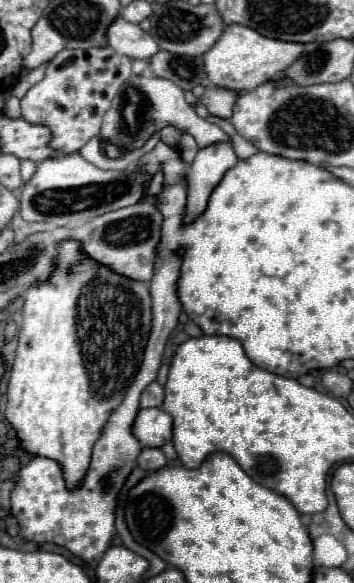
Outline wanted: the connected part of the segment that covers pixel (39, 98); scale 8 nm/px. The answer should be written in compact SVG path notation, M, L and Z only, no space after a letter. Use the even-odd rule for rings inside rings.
M110 46L104 50L62 50L52 62L48 62L44 80L32 86L22 98L22 118L50 130L52 138L48 148L58 156L78 152L90 138L98 136L102 116L110 108L112 98L132 76L130 64L130 58L116 54Z

